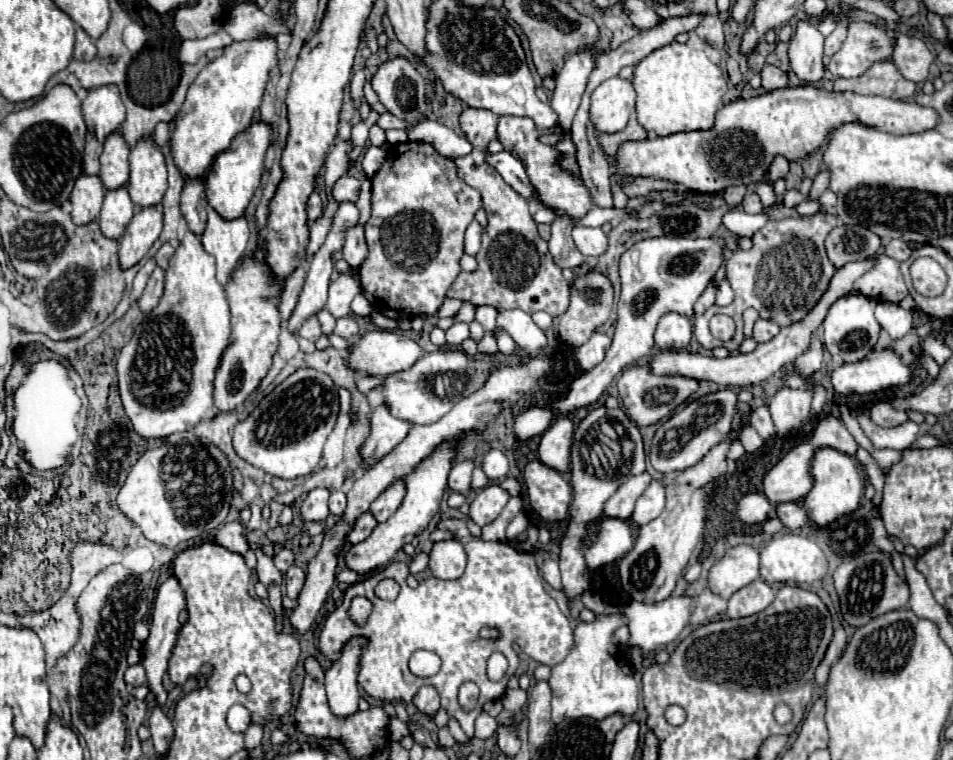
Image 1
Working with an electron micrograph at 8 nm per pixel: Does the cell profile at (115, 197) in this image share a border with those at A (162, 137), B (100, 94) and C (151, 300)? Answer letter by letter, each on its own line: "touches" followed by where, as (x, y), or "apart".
A: apart
B: apart
C: apart

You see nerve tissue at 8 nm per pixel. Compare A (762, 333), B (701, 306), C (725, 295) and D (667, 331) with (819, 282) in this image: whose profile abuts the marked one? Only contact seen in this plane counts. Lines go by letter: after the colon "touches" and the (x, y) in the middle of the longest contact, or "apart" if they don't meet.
A: touches (771, 319)
B: touches (704, 311)
C: touches (733, 294)
D: touches (692, 326)

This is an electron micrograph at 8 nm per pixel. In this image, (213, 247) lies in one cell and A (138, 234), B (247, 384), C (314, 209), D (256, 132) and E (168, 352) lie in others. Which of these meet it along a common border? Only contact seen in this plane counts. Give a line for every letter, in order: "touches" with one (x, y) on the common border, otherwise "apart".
A: apart
B: touches (233, 271)
C: apart
D: touches (222, 216)
E: touches (214, 260)

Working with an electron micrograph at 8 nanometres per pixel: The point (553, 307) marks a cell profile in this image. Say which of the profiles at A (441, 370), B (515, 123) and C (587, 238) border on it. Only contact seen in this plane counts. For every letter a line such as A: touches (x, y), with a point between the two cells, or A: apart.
A: apart
B: touches (496, 128)
C: apart

